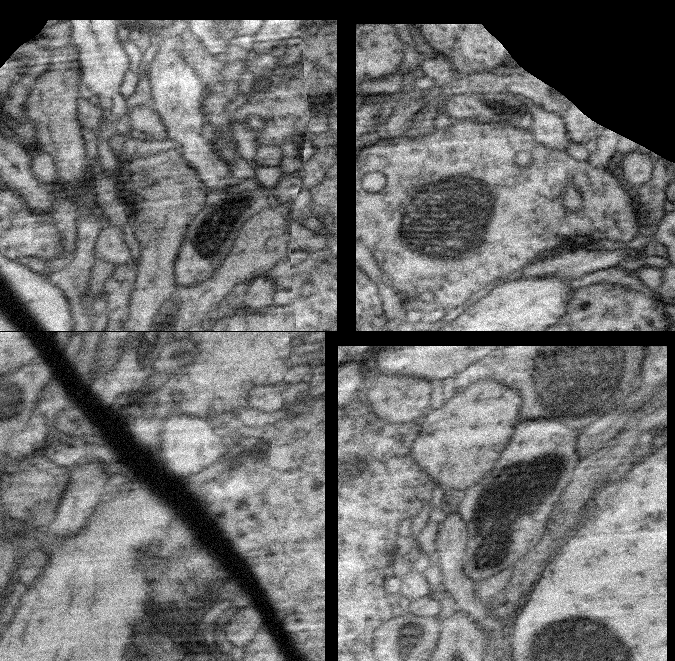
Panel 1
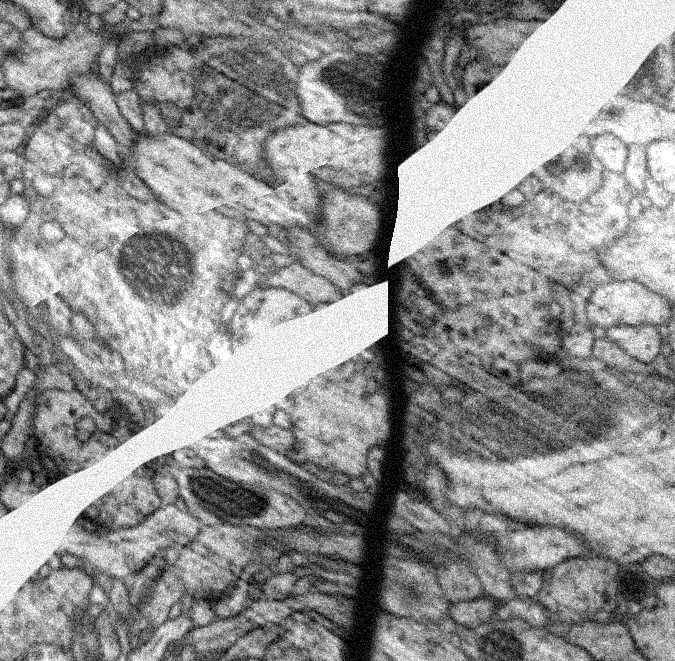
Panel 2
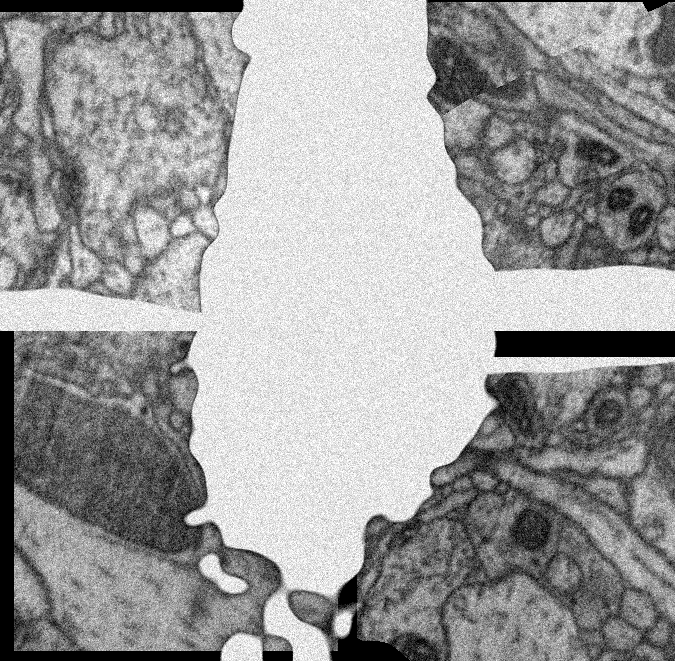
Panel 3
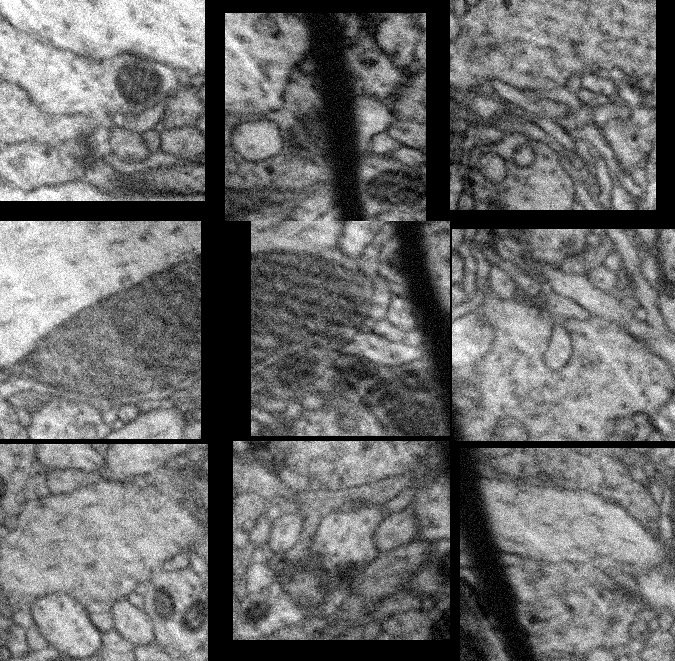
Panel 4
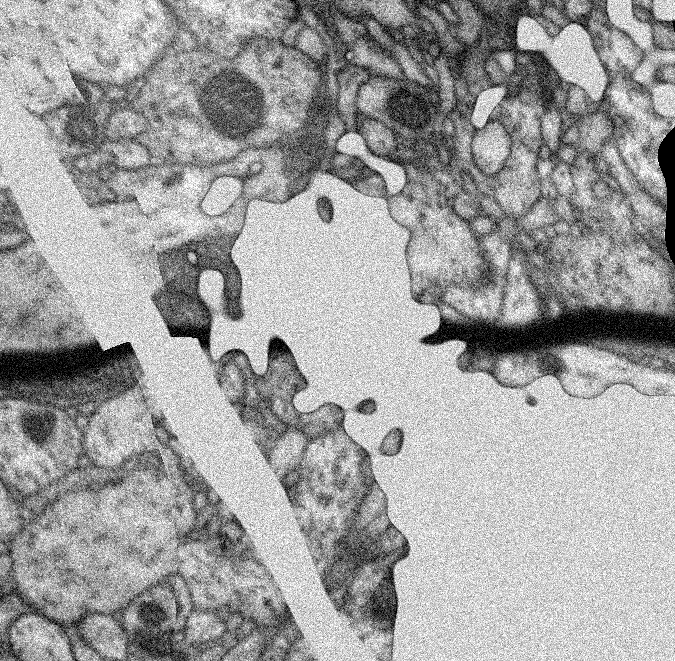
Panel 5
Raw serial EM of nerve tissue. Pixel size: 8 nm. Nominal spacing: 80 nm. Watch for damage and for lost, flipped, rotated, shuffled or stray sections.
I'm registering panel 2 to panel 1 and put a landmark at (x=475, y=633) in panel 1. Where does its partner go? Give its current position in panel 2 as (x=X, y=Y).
(x=464, y=38)

